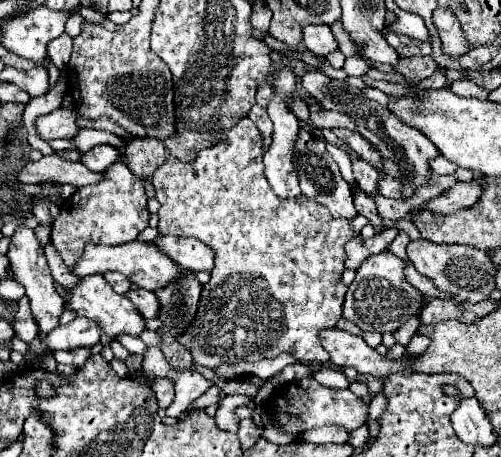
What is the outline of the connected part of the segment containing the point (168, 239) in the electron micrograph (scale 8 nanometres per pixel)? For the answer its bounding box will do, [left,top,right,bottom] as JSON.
[153,234,213,272]

